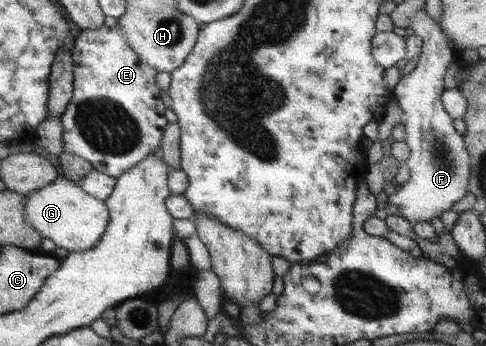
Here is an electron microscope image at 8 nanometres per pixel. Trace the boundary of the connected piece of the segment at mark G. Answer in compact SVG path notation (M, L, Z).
M59 175L56 181L38 188L26 196L24 219L43 238L51 239L56 246L73 252L94 248L106 232L110 215L105 201L100 201L86 193L72 179Z

